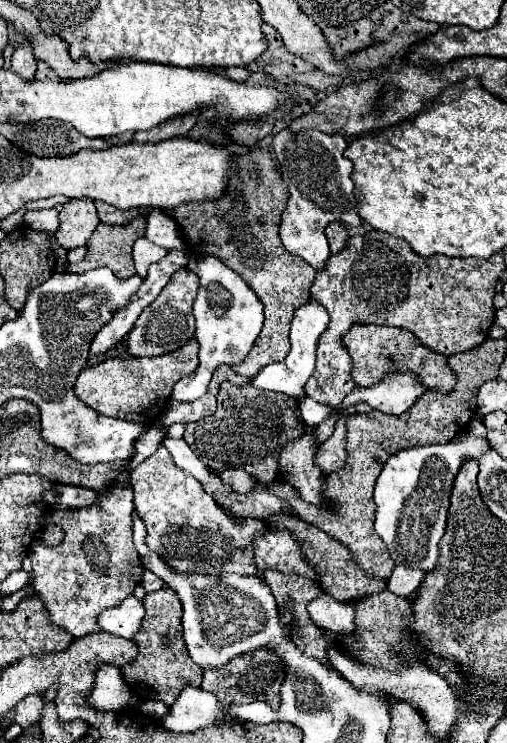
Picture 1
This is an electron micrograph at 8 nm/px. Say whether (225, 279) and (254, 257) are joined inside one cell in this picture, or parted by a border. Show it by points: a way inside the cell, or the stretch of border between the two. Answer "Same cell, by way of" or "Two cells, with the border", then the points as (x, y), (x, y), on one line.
Two cells, with the border (189, 257), (206, 257), (210, 255), (219, 258), (228, 268), (231, 268), (238, 276), (241, 276), (242, 280), (258, 296), (263, 304), (265, 318)

